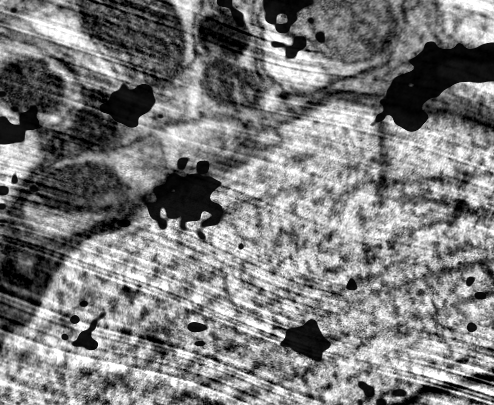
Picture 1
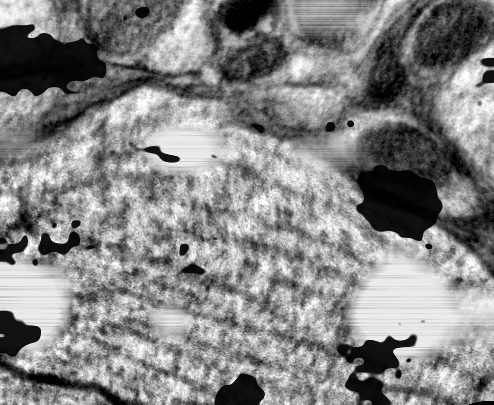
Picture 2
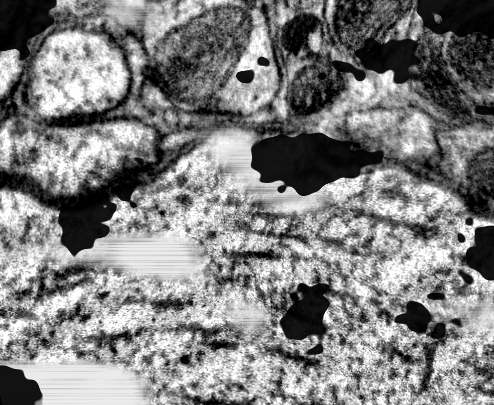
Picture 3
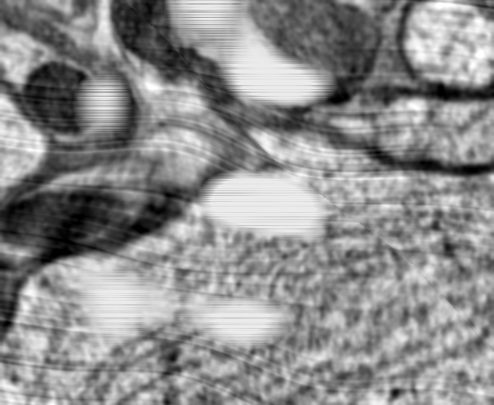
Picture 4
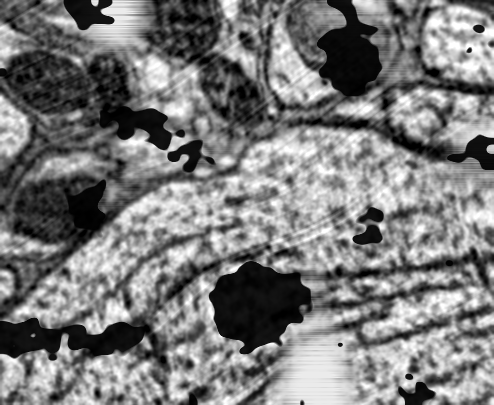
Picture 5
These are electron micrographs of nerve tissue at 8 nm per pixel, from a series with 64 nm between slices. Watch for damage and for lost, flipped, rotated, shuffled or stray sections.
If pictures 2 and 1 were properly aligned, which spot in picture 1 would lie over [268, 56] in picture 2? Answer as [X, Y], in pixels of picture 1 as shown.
[215, 83]

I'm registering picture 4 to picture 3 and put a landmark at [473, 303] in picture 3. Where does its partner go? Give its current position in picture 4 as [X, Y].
[120, 340]

